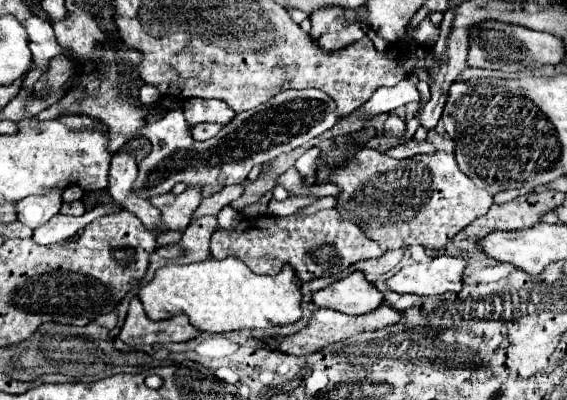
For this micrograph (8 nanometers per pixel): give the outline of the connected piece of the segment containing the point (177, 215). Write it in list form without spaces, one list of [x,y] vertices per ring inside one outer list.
[[[187,186],[179,195],[166,193],[151,198],[151,203],[163,214],[161,228],[167,230],[185,230],[189,226],[189,218],[193,210],[201,202],[201,186]]]

